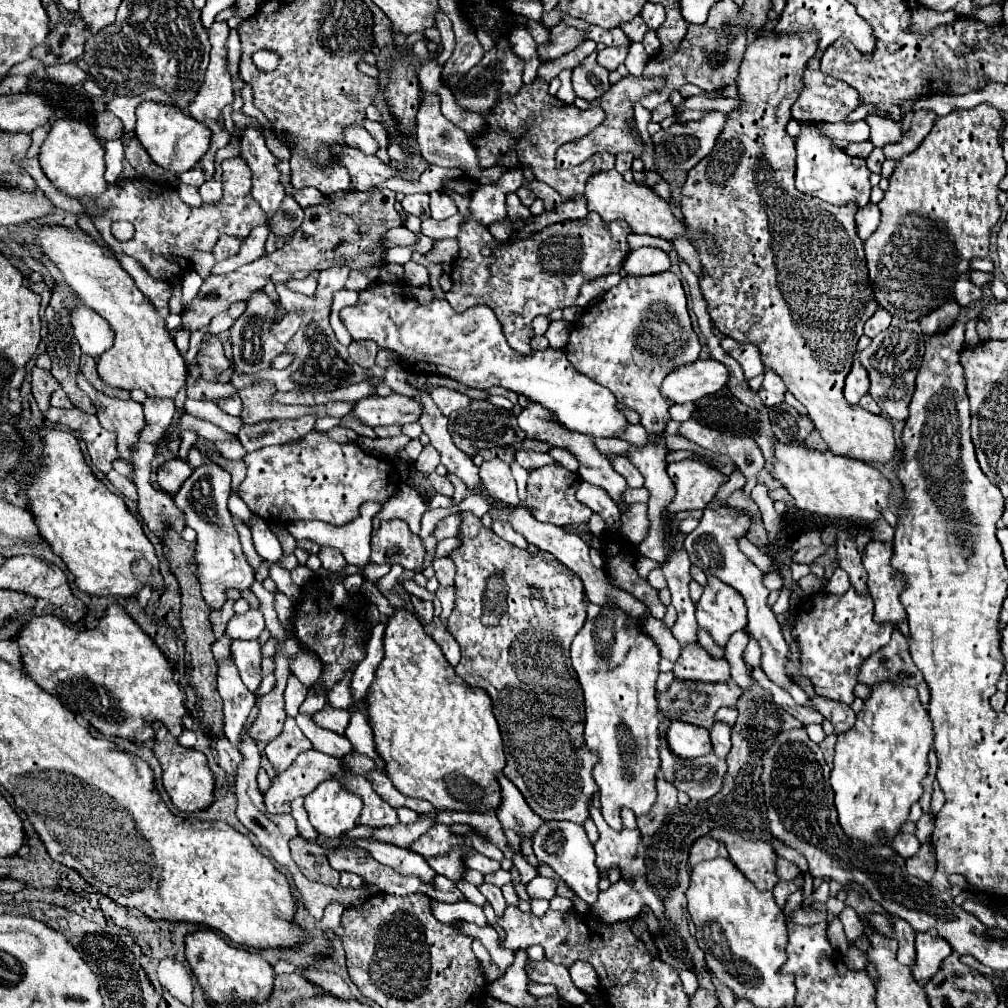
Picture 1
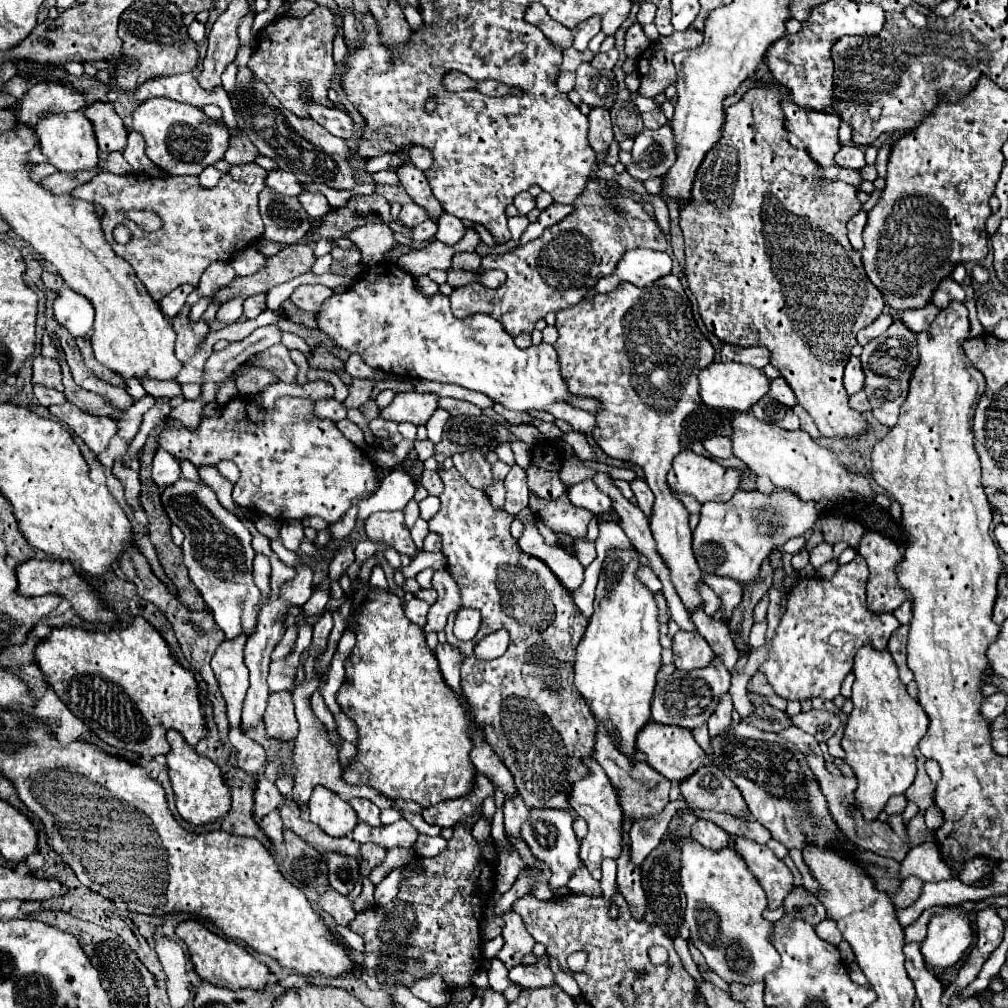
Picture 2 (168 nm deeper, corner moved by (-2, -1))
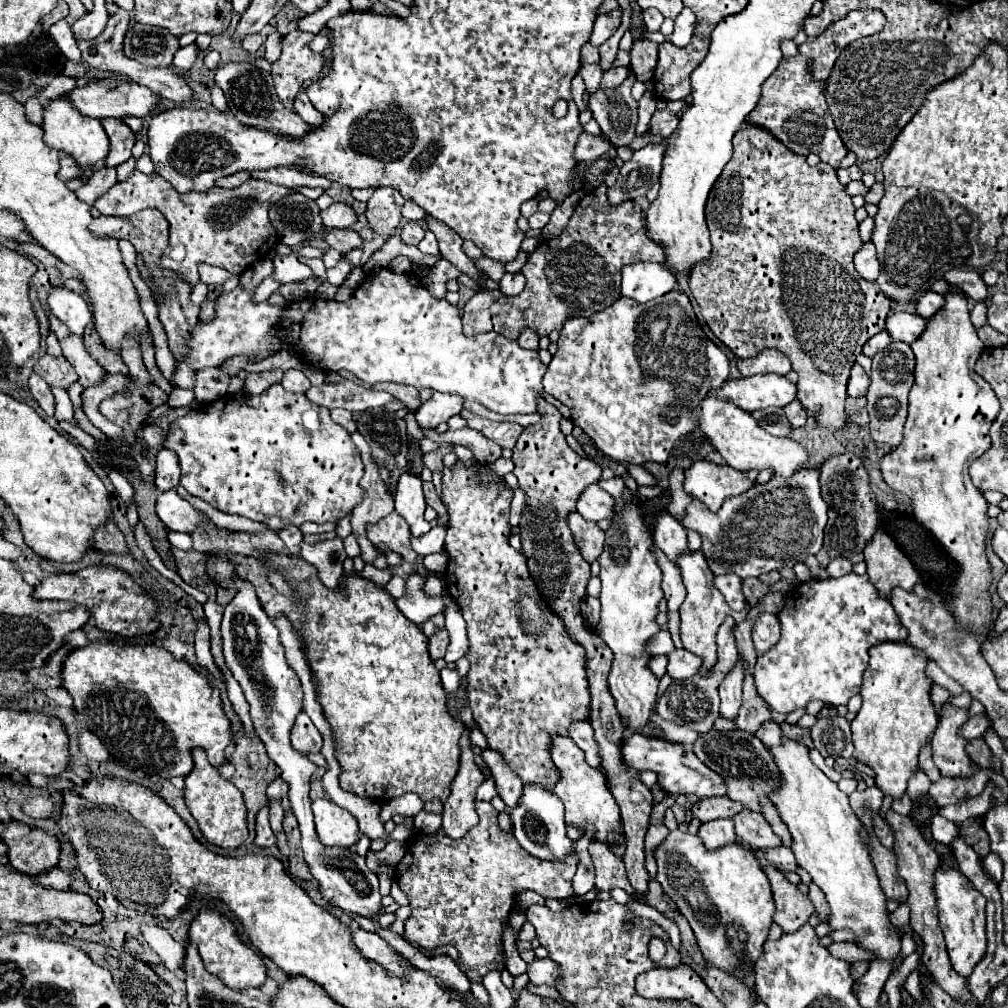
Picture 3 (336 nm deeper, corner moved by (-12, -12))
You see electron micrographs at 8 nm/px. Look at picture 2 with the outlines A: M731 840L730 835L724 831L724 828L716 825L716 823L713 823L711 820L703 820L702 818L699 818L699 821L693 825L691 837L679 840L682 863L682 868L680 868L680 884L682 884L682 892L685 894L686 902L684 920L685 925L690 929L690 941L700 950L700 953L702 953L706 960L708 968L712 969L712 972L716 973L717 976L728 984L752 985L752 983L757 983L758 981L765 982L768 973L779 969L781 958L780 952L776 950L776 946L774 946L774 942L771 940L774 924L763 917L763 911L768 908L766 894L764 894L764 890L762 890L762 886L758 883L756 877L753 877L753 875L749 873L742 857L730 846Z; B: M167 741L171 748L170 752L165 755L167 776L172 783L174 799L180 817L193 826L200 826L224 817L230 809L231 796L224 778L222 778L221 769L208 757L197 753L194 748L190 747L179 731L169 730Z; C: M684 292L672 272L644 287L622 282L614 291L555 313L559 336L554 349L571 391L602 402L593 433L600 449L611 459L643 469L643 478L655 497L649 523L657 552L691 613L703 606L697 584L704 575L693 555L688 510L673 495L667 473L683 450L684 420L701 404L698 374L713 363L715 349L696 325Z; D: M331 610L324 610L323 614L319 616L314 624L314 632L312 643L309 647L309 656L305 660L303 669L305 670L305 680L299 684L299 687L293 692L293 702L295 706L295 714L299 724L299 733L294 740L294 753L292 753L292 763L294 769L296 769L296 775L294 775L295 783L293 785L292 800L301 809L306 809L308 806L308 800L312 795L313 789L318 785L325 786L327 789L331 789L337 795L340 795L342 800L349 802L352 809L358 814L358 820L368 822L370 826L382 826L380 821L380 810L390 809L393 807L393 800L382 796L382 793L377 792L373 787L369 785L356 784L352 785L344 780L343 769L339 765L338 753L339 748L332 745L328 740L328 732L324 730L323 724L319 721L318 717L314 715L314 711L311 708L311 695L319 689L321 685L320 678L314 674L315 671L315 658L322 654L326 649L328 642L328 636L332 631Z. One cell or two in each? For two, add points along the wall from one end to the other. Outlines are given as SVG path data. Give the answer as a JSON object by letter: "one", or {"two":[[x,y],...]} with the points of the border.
{"A":{"two":[[690,837],[708,848],[718,849],[729,845]]},"B":"one","C":"one","D":{"two":[[349,801],[353,796],[361,796],[371,800],[380,809]]}}

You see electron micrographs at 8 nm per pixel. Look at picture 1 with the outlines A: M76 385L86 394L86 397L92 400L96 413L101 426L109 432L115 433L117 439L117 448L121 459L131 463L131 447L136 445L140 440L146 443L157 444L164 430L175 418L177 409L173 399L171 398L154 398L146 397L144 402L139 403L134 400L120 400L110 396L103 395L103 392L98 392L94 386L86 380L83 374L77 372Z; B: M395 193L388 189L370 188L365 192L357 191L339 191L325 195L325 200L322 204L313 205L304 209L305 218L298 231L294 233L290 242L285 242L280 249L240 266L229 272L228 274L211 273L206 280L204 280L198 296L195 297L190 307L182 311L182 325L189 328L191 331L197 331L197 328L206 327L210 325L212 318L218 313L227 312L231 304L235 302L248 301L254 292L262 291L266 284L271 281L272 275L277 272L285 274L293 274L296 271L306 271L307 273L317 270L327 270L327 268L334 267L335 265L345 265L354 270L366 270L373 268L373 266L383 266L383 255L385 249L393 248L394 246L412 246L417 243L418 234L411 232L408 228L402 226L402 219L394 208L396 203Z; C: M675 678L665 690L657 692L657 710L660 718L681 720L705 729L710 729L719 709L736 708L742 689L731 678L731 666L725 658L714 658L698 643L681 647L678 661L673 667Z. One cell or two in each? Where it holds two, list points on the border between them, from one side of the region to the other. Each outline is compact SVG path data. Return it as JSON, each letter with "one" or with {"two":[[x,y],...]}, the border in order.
{"A":{"two":[[142,403],[144,426],[140,430],[140,439]]},"B":{"two":[[401,225],[390,228],[382,236],[385,248]]},"C":{"two":[[730,677],[724,682],[675,678]]}}

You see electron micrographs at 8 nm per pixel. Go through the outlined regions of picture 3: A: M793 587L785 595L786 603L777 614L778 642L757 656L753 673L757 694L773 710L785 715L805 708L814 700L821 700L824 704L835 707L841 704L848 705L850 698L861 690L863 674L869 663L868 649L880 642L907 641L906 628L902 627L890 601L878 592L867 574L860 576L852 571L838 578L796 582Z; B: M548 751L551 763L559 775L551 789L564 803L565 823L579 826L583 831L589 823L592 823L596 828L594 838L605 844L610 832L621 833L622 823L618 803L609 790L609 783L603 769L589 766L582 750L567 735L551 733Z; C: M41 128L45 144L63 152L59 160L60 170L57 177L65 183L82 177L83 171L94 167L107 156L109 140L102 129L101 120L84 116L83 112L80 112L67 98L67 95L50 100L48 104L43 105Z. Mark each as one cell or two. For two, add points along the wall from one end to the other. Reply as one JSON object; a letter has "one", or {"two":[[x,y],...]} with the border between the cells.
{"A":"one","B":"one","C":{"two":[[63,154],[68,154],[82,171]]}}

